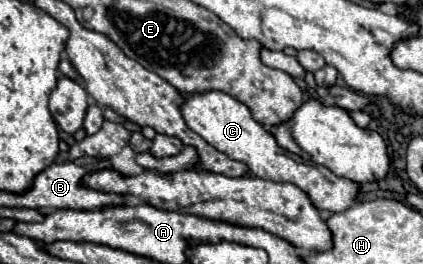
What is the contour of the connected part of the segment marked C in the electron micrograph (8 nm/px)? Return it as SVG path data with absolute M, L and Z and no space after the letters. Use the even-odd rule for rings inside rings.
M209 90L209 92L197 92L197 94L183 94L183 98L185 102L181 104L181 114L187 126L193 132L197 132L205 142L209 142L215 150L227 154L233 160L247 164L251 174L255 174L257 178L295 184L309 196L313 206L319 210L343 212L345 208L353 204L359 192L359 186L353 180L339 178L325 166L313 164L309 160L303 160L279 148L277 142L273 140L273 134L267 128L263 128L259 122L255 122L251 118L249 108L241 104L239 100L235 100L233 96L219 90Z

